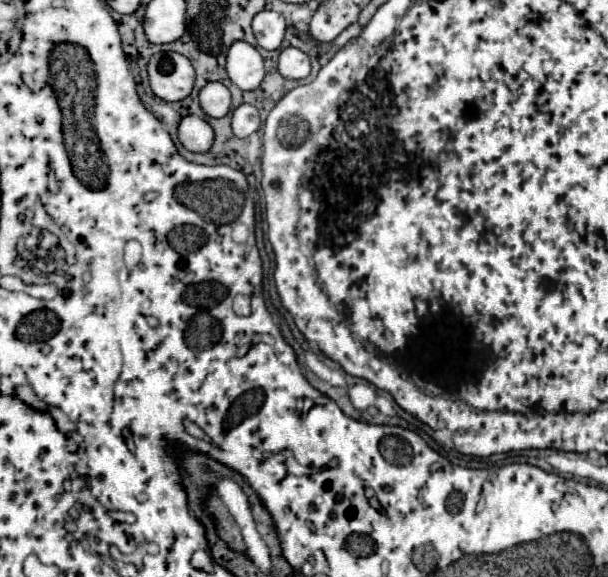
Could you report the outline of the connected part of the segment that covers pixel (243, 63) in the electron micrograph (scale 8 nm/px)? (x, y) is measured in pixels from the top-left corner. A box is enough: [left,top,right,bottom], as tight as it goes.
[227,40,265,90]

